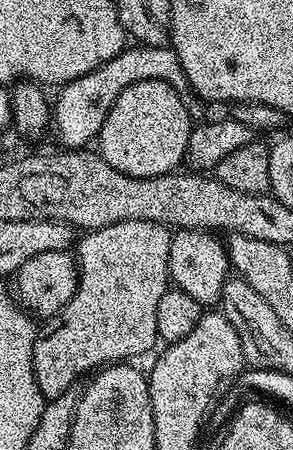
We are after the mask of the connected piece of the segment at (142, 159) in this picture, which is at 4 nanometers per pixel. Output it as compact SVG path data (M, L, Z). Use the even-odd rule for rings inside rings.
M158 80L134 82L126 86L126 90L118 94L118 102L110 106L110 114L106 114L106 122L102 122L102 130L98 137L98 151L100 157L110 162L110 166L114 166L114 170L127 176L164 176L167 172L177 171L187 157L188 139L193 127L194 121L188 115L184 97L179 96L169 84Z

